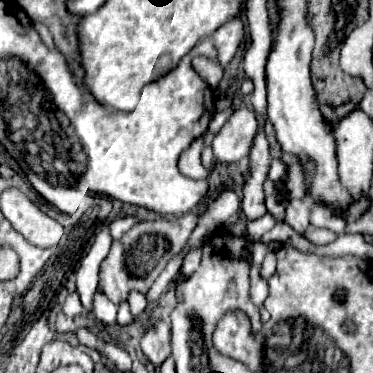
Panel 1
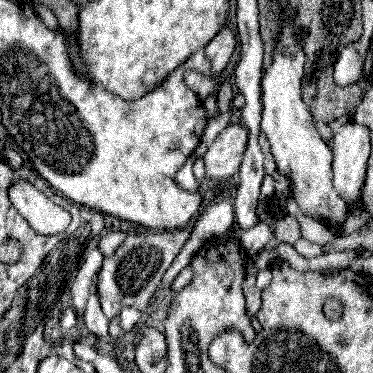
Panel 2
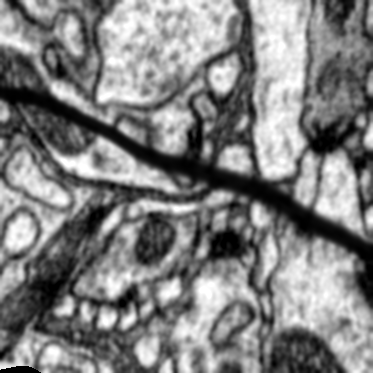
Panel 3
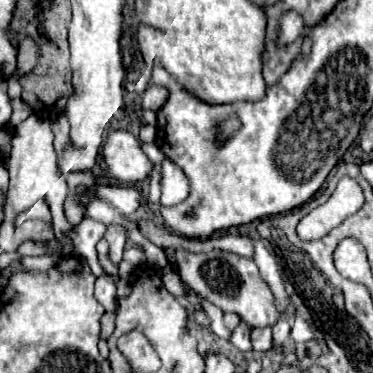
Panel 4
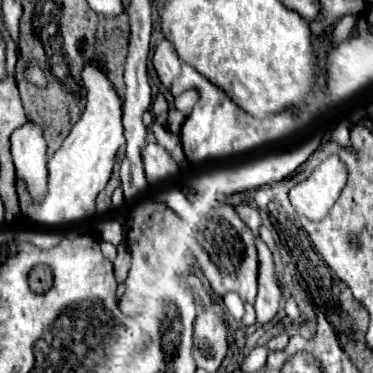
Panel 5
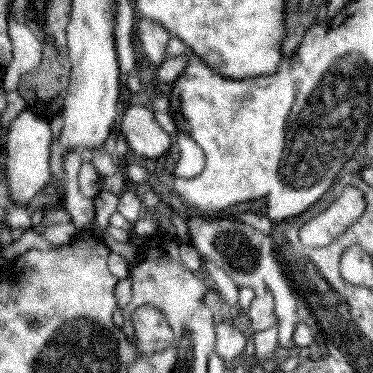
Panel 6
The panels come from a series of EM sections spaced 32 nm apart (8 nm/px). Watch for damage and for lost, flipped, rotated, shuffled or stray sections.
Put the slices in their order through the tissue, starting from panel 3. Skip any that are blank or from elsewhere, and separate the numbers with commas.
3, 4, 6, 1, 2, 5

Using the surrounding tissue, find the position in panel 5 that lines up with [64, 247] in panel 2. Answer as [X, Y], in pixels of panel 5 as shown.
[295, 228]

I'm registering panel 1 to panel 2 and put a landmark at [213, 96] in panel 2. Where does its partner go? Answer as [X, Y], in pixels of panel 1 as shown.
[219, 82]

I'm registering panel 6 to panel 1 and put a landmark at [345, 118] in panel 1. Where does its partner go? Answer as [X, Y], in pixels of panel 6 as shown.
[38, 116]

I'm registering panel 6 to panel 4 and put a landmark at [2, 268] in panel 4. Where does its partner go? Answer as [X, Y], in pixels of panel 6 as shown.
[16, 241]

